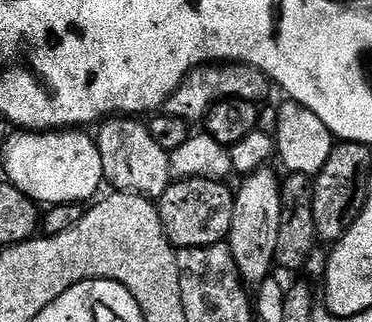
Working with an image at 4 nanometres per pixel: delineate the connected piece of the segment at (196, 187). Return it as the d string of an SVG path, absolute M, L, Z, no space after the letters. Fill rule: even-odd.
M185 177L171 182L158 198L160 221L169 242L177 250L219 245L227 238L234 219L236 195L233 186L215 177Z

